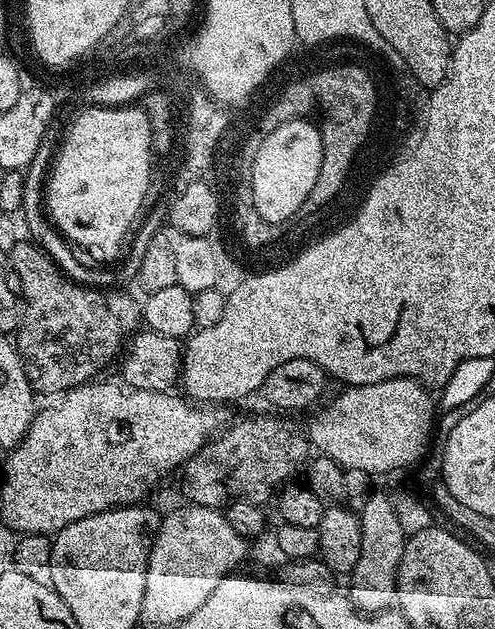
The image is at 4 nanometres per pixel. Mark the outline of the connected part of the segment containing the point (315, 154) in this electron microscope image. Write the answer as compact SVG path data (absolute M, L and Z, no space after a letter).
M294 119L275 127L275 131L271 131L260 144L251 171L251 191L257 214L271 224L282 224L291 219L311 195L311 187L315 187L315 179L319 179L322 163L323 139L312 121Z

